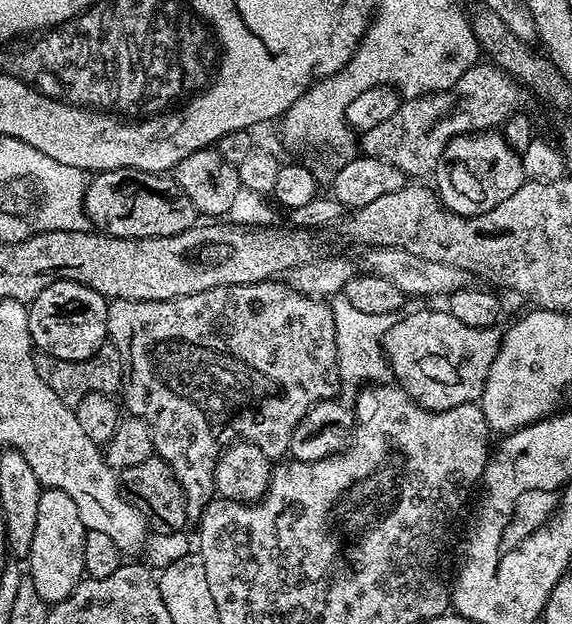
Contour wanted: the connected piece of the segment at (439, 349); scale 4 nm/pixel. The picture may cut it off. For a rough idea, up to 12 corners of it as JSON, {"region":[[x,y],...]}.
{"region":[[446,309],[397,318],[383,356],[431,411],[481,398],[496,327]]}

